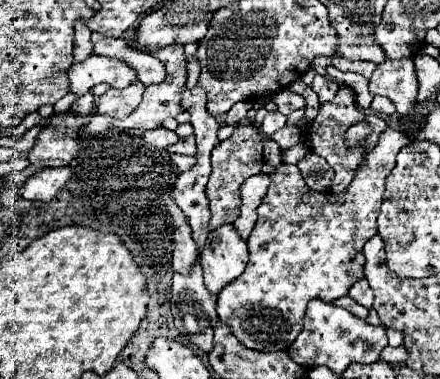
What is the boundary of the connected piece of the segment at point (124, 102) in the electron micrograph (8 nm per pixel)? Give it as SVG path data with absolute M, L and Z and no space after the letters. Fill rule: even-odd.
M136 81L128 89L112 89L112 93L106 93L98 99L96 115L108 115L112 119L128 117L138 107L144 89L146 87L140 81Z

